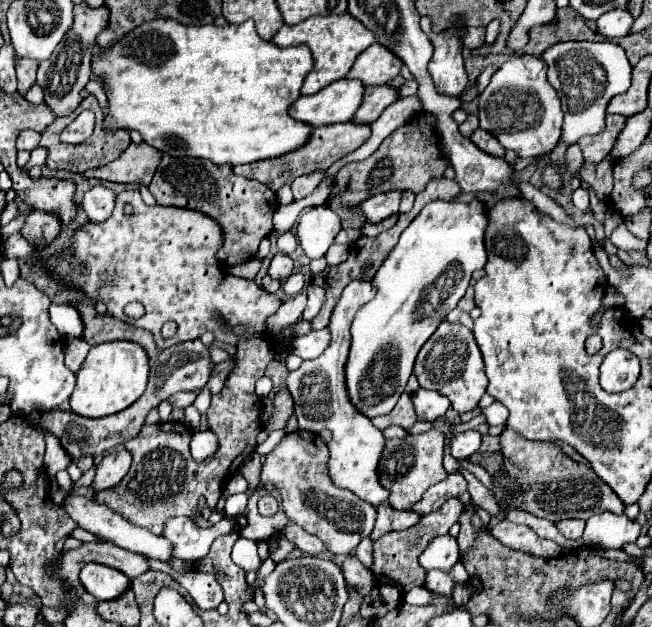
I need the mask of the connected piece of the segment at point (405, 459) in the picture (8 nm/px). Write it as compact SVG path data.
M436 428L422 434L408 434L404 438L388 438L384 446L384 454L378 462L380 484L390 492L388 504L394 510L410 510L422 494L436 482L444 480L448 474L442 466L444 456L444 434Z

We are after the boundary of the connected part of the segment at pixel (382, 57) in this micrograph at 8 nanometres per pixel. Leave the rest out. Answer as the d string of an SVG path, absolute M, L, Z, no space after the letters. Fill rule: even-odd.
M374 42L356 58L354 68L348 72L348 78L360 80L364 86L382 86L398 76L402 66L404 64L400 64L400 60L392 52L388 52L388 48Z

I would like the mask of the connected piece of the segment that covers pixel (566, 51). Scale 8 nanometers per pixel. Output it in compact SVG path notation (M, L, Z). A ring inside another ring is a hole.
M560 42L548 48L542 60L548 64L548 82L562 100L562 142L576 144L582 136L600 134L604 130L608 100L630 88L632 66L624 50L612 42Z

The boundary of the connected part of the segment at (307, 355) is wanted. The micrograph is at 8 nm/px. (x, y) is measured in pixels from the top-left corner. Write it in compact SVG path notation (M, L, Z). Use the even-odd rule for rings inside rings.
M322 328L322 330L316 330L316 332L310 332L306 336L298 336L298 338L292 338L292 342L288 344L288 350L296 356L300 356L302 360L312 360L316 356L320 356L320 352L324 352L324 348L328 346L328 328Z

